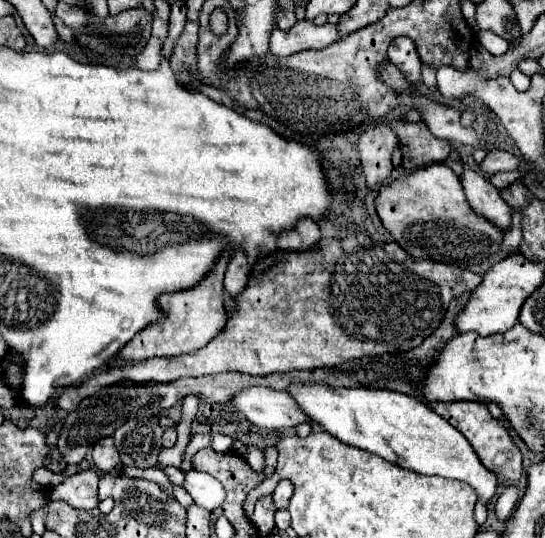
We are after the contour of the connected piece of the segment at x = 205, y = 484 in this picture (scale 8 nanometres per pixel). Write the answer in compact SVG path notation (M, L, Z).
M187 471L183 487L189 491L193 501L199 507L205 507L207 511L213 511L213 509L221 507L223 501L225 501L223 485L215 477L211 477L209 473Z

